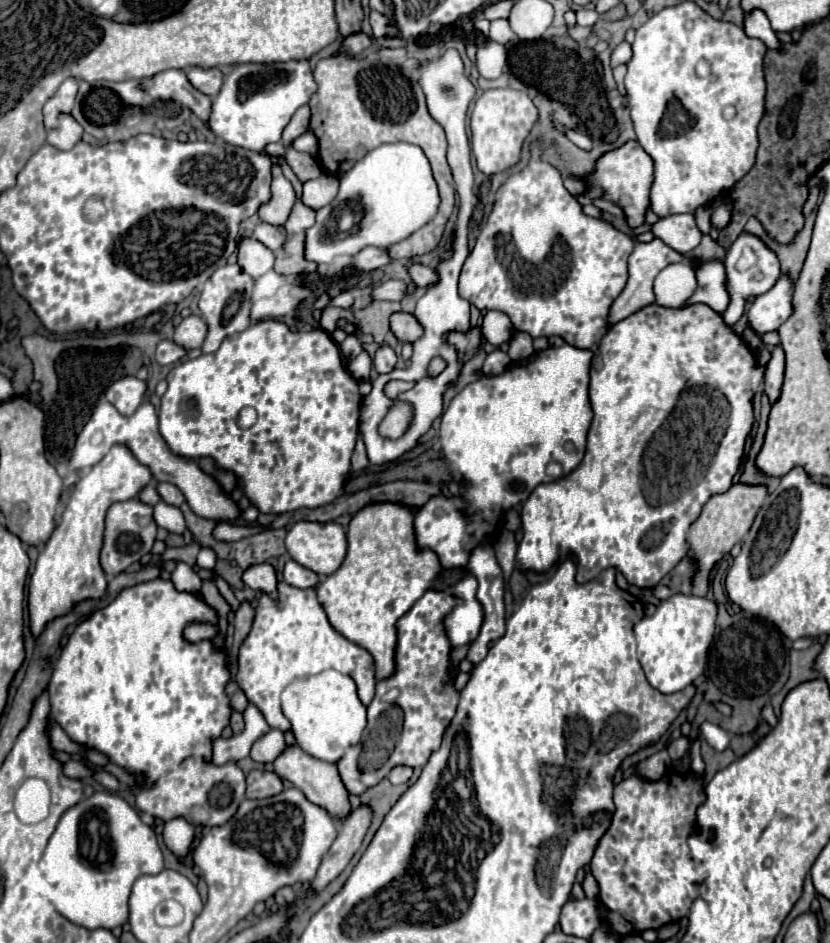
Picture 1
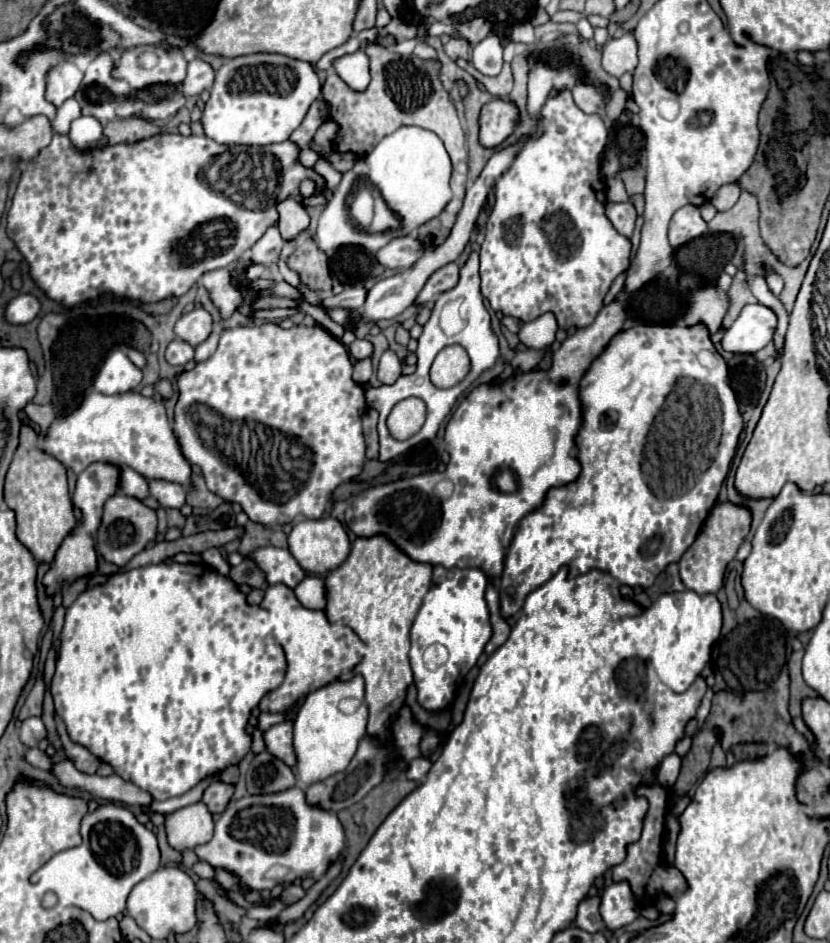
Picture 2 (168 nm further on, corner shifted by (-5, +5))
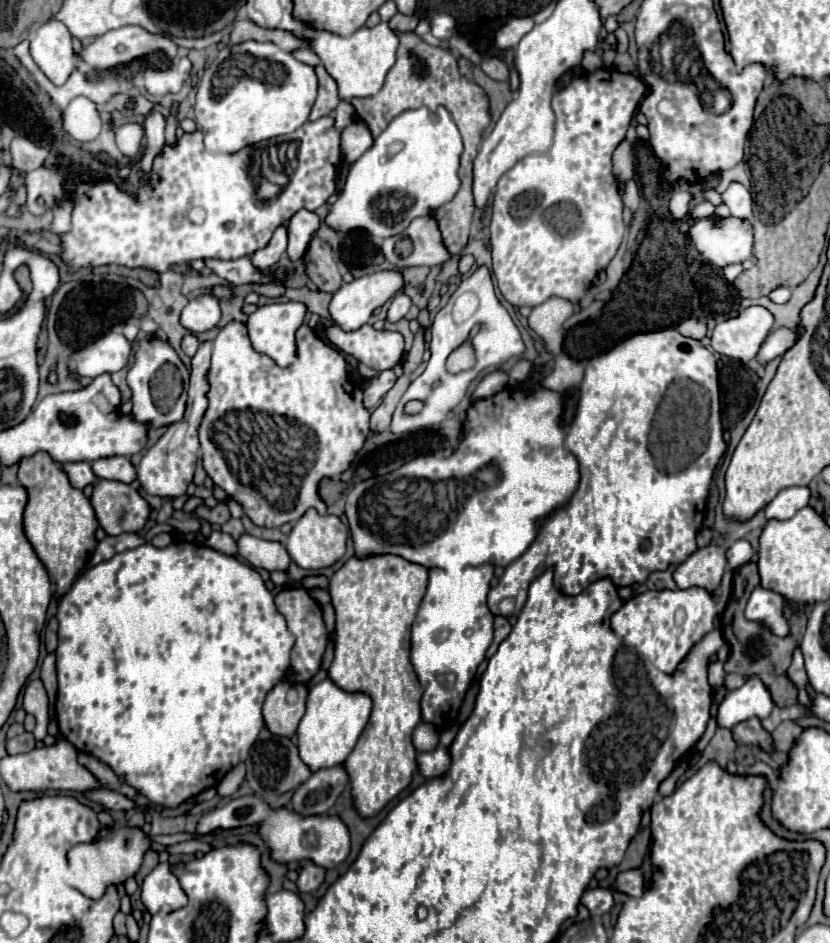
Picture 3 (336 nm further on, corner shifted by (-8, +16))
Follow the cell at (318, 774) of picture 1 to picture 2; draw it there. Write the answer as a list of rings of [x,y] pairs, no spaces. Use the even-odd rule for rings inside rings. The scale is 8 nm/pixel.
[[[283,721],[277,725],[271,725],[267,731],[263,731],[265,747],[271,755],[285,761],[289,767],[295,765],[295,753],[293,753],[293,737],[291,737],[291,721]]]

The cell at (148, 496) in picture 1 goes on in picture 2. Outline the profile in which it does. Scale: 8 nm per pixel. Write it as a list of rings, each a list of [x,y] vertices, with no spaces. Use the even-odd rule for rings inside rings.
[[[121,467],[119,491],[129,495],[129,497],[135,497],[135,499],[145,499],[149,495],[147,479],[143,479],[143,475],[133,471],[131,467]]]

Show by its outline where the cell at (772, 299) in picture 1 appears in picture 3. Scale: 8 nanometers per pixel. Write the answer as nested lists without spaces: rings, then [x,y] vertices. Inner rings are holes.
[[[764,306],[742,308],[736,316],[716,324],[712,350],[748,362],[754,358],[774,326],[774,316]]]

